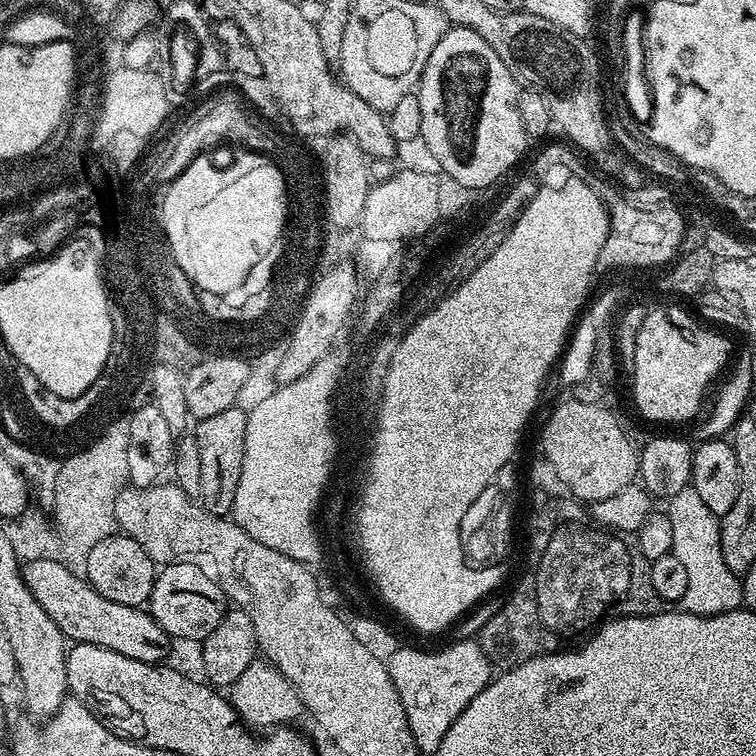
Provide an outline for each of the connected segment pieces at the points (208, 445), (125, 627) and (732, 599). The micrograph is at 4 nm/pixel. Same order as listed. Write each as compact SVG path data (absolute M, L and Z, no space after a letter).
M224 409L195 425L194 435L202 461L202 486L198 500L205 510L215 516L227 517L234 506L234 494L238 494L238 482L242 478L247 421L248 417L241 410Z
M29 560L23 565L22 579L30 594L46 610L62 630L69 641L77 644L93 644L106 650L114 650L118 654L126 654L126 658L134 658L138 662L155 664L165 659L169 649L170 637L158 626L151 611L143 607L131 608L118 602L110 602L98 594L83 576L75 576L66 568L54 561Z
M690 486L684 487L667 501L670 526L674 526L674 546L671 553L678 556L687 569L687 589L682 601L683 611L699 616L717 616L719 612L734 612L741 607L744 586L741 577L731 572L722 558L720 521L707 508L706 502Z

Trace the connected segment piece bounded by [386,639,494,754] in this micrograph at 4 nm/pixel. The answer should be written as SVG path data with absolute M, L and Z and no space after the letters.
M475 639L456 640L449 648L440 648L437 652L400 646L387 653L386 663L390 682L394 682L398 698L402 698L402 710L406 710L410 734L414 734L416 747L424 754L438 750L442 738L446 738L446 730L450 730L458 714L466 710L494 676L493 663Z

